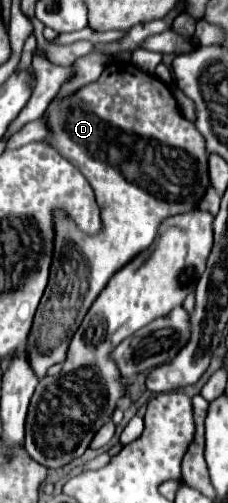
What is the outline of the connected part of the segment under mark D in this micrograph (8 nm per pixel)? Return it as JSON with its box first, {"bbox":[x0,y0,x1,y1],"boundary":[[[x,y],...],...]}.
{"bbox":[27,61,211,377],"boundary":[[[111,61],[95,83],[85,85],[71,97],[55,97],[43,119],[51,129],[51,137],[45,141],[55,145],[59,153],[63,153],[63,157],[67,157],[91,183],[101,211],[103,229],[95,235],[87,235],[65,213],[55,211],[55,253],[51,261],[51,277],[39,303],[37,317],[31,327],[31,345],[27,349],[37,377],[45,377],[51,365],[65,359],[73,333],[111,275],[153,243],[157,227],[165,217],[195,209],[197,201],[211,185],[203,137],[195,125],[179,113],[170,88],[154,75],[137,69],[133,63]]]}

